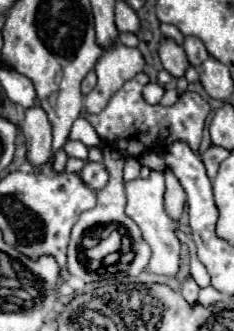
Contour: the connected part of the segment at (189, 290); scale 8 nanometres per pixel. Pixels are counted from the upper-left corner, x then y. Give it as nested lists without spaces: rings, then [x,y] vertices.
[[[189,278],[187,282],[181,284],[181,294],[183,294],[183,298],[189,300],[189,302],[195,302],[195,300],[197,300],[197,290],[199,290],[199,286],[195,284],[193,278]]]

